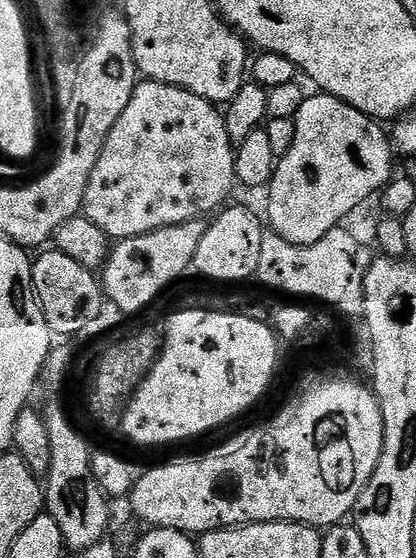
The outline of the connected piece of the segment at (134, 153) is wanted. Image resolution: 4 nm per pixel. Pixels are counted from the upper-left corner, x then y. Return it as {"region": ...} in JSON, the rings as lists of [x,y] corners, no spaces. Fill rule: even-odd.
{"region":[[[139,80],[137,87],[134,89],[132,99],[128,99],[128,107],[124,107],[124,115],[120,115],[120,119],[116,119],[116,127],[112,127],[112,131],[100,151],[100,159],[96,159],[96,167],[88,179],[88,187],[82,204],[84,216],[96,227],[100,227],[100,231],[104,231],[107,238],[110,239],[135,237],[136,235],[144,235],[148,231],[156,231],[160,227],[179,225],[185,221],[205,218],[207,216],[205,213],[211,212],[210,214],[213,214],[215,211],[221,210],[227,204],[226,196],[233,189],[236,189],[234,175],[235,152],[235,146],[231,145],[228,139],[226,118],[215,102],[206,101],[200,95],[192,95],[192,91],[184,91],[180,87],[172,87],[159,81]]]}

